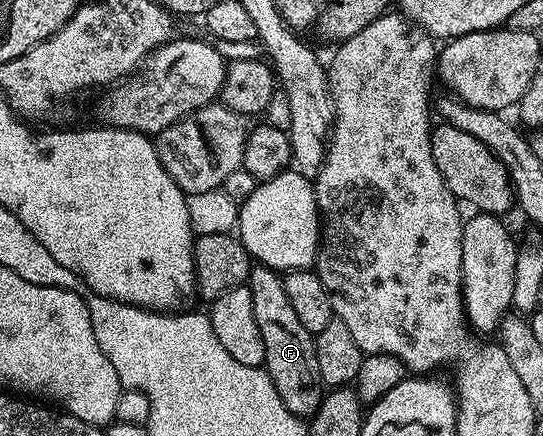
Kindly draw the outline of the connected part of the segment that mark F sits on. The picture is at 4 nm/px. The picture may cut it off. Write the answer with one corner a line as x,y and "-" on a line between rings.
255,266
248,276
246,287
253,296
253,318
257,318
257,330
261,330
261,342
265,342
266,368
273,386
277,386
277,394
281,394
281,402
294,416
310,418
321,406
325,395
325,385
321,378
321,370
317,367
317,350
313,333
301,326
297,313
289,298
285,295
283,276
274,268

